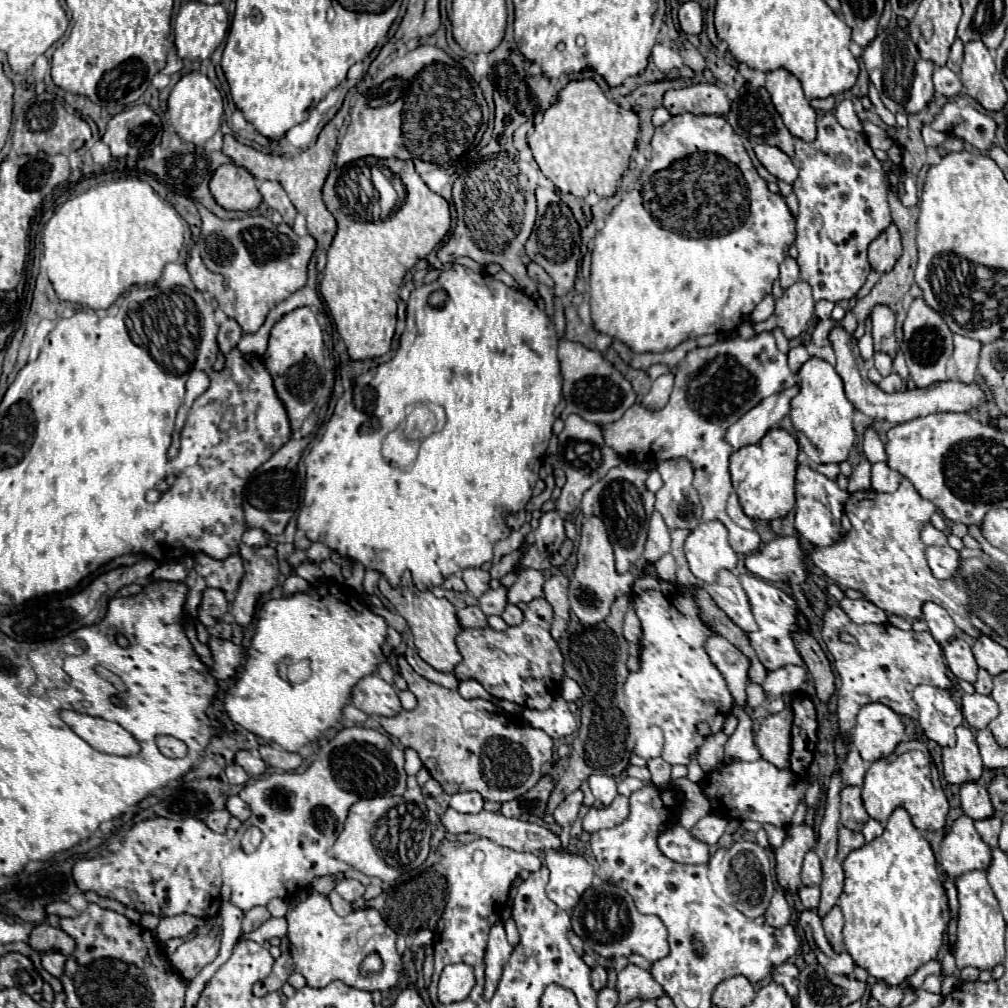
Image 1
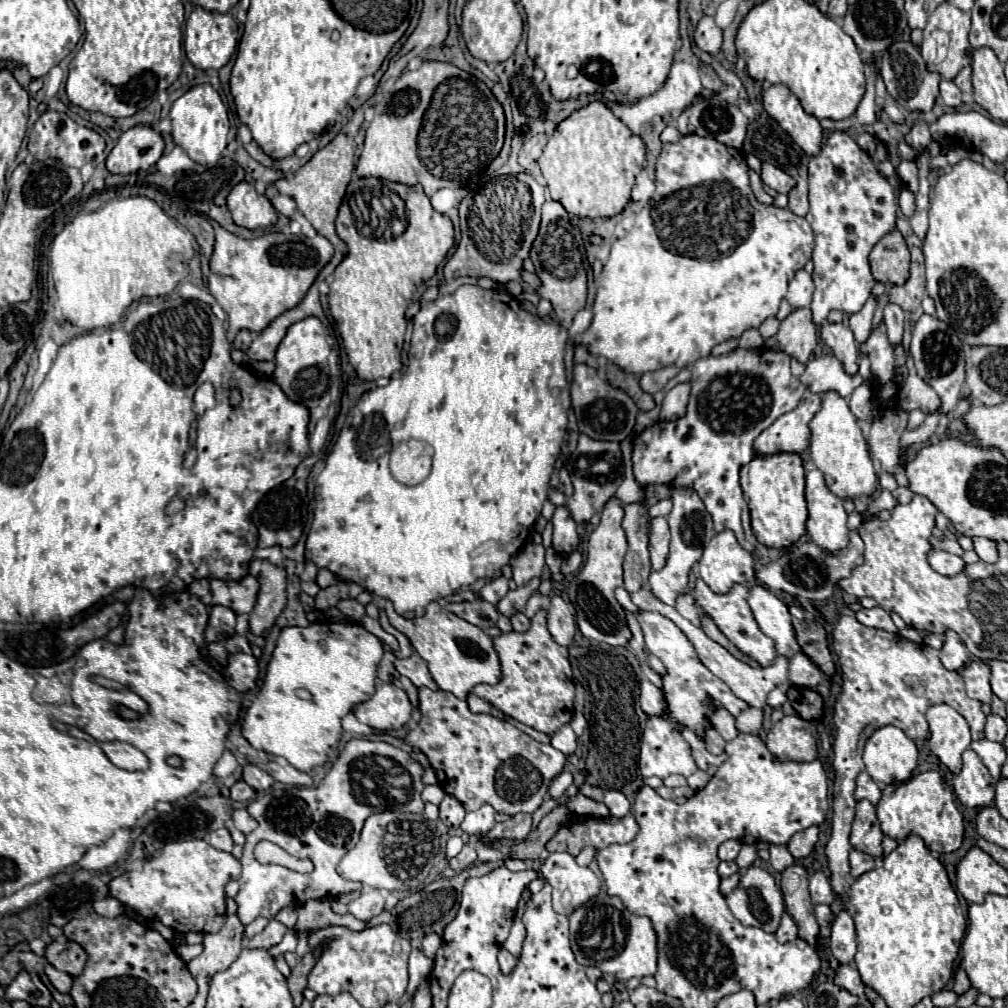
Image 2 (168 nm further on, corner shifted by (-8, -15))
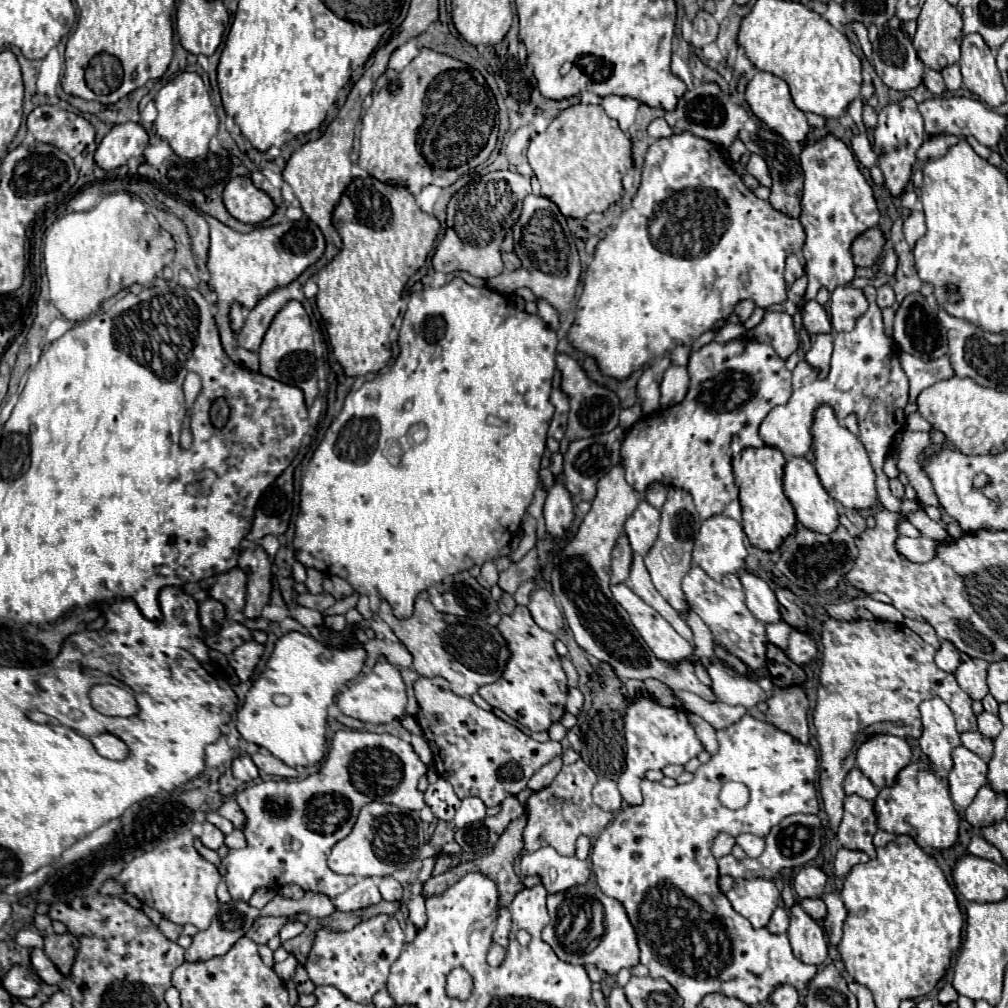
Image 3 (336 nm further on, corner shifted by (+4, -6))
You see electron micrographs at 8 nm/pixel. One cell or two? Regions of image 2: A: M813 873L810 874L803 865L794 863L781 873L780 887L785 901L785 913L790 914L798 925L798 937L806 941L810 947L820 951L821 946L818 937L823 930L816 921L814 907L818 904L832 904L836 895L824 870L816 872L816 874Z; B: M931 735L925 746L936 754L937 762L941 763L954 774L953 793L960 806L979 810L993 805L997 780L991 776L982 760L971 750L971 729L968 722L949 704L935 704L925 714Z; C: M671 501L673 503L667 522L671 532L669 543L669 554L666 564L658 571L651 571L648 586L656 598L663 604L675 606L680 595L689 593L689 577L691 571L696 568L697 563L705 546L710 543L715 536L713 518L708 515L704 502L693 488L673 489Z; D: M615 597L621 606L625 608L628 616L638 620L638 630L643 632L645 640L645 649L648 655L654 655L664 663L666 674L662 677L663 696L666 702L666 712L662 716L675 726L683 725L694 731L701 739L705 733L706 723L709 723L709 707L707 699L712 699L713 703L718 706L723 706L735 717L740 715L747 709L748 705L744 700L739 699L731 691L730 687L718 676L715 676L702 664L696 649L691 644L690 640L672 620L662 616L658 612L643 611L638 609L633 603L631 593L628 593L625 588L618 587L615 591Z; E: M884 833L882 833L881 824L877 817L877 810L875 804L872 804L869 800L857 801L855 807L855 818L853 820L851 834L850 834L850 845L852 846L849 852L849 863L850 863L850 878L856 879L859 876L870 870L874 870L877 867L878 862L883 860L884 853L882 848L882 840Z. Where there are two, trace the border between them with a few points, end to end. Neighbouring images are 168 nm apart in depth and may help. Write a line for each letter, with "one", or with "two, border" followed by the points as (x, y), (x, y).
A: two, border (810, 874), (808, 877), (808, 893), (810, 900), (815, 904)
B: two, border (970, 748), (968, 747), (961, 754), (962, 767), (955, 775)
C: one
D: one
E: two, border (852, 849), (855, 848), (869, 853), (878, 861)

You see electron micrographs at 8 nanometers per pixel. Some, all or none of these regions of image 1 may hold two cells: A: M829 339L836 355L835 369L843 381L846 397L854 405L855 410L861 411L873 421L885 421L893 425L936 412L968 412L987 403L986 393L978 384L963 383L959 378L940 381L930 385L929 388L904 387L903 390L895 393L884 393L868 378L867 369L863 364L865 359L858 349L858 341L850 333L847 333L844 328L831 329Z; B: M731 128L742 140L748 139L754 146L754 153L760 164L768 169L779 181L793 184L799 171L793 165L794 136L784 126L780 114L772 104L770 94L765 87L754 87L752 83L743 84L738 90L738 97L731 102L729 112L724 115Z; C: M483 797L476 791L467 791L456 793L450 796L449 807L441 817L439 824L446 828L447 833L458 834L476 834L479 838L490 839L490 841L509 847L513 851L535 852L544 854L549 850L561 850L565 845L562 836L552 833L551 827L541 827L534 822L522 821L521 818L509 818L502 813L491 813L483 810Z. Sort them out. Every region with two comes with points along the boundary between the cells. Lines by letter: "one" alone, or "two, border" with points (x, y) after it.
A: one
B: two, border (754, 146), (757, 143), (773, 144), (790, 157)
C: two, border (449, 807), (462, 813), (474, 813), (483, 810)

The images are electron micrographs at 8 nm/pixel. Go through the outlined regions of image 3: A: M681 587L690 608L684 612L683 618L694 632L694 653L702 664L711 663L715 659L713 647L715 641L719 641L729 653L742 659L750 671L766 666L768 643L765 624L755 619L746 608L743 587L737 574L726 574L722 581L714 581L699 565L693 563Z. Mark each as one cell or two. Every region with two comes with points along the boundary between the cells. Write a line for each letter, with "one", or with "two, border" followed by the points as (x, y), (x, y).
A: two, border (690, 609), (694, 609), (697, 612), (715, 640)

